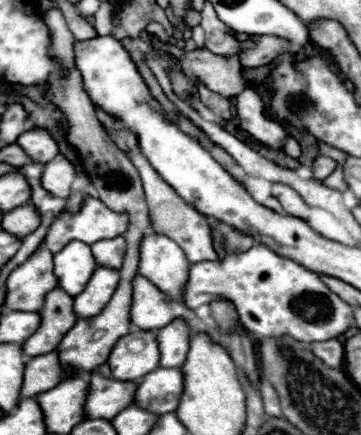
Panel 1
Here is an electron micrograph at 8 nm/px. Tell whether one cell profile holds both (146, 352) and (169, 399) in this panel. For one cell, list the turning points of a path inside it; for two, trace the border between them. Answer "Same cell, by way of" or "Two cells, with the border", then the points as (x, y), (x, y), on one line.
Two cells, with the border (137, 383), (138, 381), (141, 381), (143, 379), (143, 376), (146, 376), (149, 372), (152, 372), (153, 370), (155, 370), (155, 368), (160, 367)

